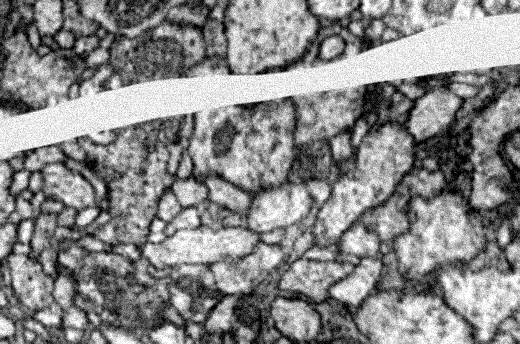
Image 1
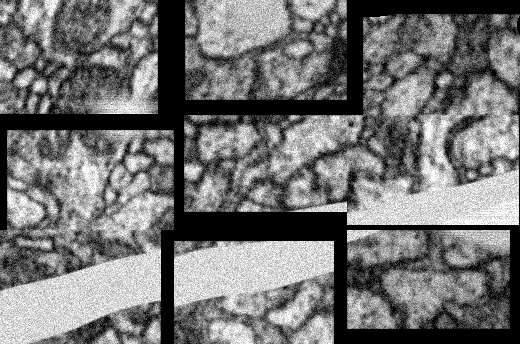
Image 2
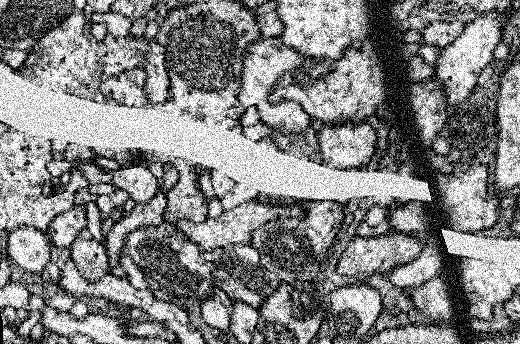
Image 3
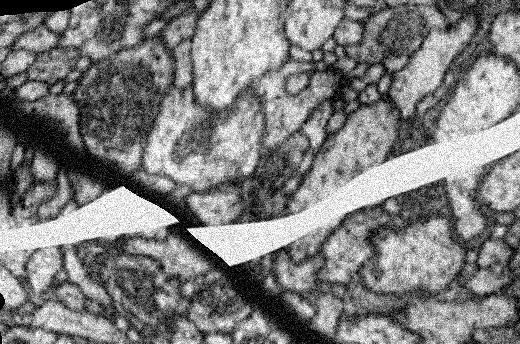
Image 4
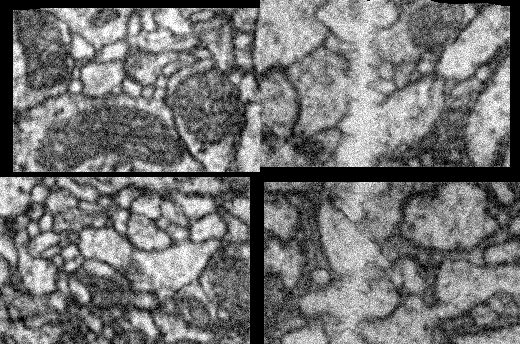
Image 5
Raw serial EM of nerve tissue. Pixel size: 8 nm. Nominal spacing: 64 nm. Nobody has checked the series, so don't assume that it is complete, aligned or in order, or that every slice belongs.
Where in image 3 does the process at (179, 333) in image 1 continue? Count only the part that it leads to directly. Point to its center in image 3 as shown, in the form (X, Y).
(217, 313)

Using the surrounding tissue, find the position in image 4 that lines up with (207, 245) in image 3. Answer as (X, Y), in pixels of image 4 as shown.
(192, 275)

